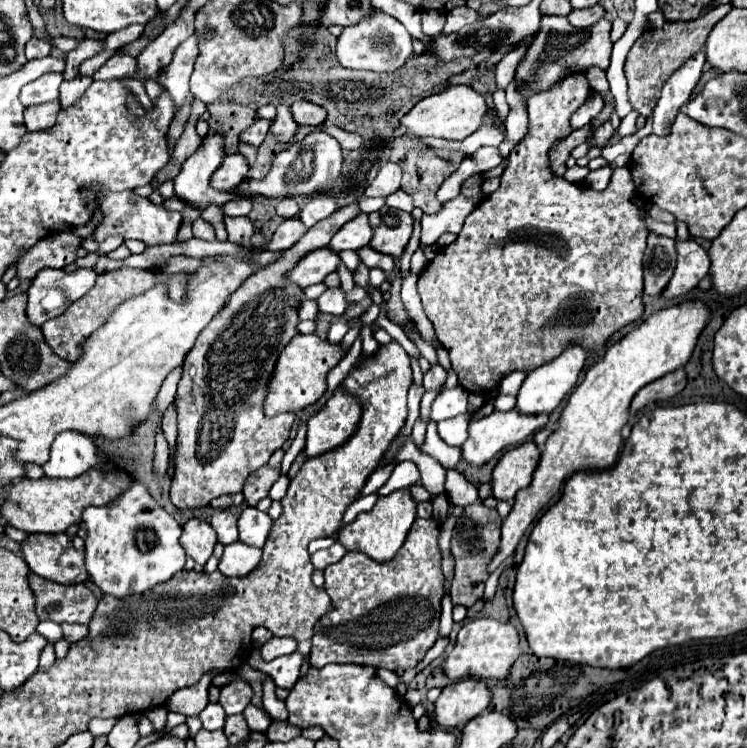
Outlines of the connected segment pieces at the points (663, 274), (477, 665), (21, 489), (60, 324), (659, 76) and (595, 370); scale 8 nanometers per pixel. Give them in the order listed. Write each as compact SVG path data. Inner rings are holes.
M649 233L647 239L647 251L643 257L643 267L645 267L645 295L661 295L663 289L667 287L673 271L675 271L675 241L663 235Z
M475 619L463 625L463 629L459 631L457 643L443 663L443 671L449 679L455 681L465 677L503 679L517 657L519 657L519 633L511 623L499 623L495 619Z
M91 469L89 473L75 479L27 479L19 477L11 483L9 495L1 505L1 517L7 525L21 529L25 533L63 533L69 525L81 521L81 513L89 505L105 505L121 495L131 485L131 475L127 471L103 473Z
M121 267L117 271L103 273L97 277L93 289L89 289L79 301L69 305L69 309L63 315L41 325L43 337L55 355L59 355L61 359L67 359L67 361L75 361L81 355L81 345L85 343L85 339L107 321L107 317L113 313L113 309L121 301L127 301L129 297L135 297L139 293L145 293L147 289L151 289L157 283L167 283L169 295L173 297L173 301L181 301L181 297L185 297L185 281L187 281L185 273L167 275L167 273L151 273L147 269L135 269L135 267Z
M731 3L725 5L717 5L715 9L707 11L705 15L697 17L695 21L679 21L679 23L665 23L663 27L655 27L647 33L643 33L635 45L631 47L629 55L627 55L627 63L625 63L625 75L629 81L629 103L635 111L639 111L641 115L651 113L651 109L657 105L659 95L661 95L661 87L665 85L665 81L689 59L693 57L699 49L705 47L707 35L711 33L711 29L715 27L717 21L721 21L729 11L731 11Z
M687 299L671 305L653 313L639 327L631 329L623 339L607 347L601 359L591 365L583 383L575 387L569 395L559 417L559 429L549 435L545 449L541 451L541 459L533 473L531 485L517 493L509 517L503 519L501 547L497 557L491 561L489 571L495 571L507 557L515 553L515 547L529 529L529 525L537 519L541 509L549 505L555 493L561 491L561 485L567 477L577 471L605 469L615 463L621 447L621 429L629 419L631 399L641 387L683 367L691 359L699 335L711 321L711 317L711 309L701 299ZM609 397L617 397L617 401Z

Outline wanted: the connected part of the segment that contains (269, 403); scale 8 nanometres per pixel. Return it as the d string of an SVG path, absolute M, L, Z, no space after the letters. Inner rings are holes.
M297 335L281 353L275 375L269 385L269 395L265 399L265 415L273 417L285 411L303 411L307 405L313 405L327 391L327 375L329 371L347 355L347 349L341 343L329 343L327 339L319 339L317 335Z

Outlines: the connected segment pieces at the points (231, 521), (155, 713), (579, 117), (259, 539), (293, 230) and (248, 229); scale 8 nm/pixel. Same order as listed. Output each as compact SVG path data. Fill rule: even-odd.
M217 511L211 517L209 523L217 531L219 543L229 545L229 543L235 543L237 541L237 517L233 513L229 513L229 511Z
M153 707L145 713L149 717L149 721L153 723L153 727L159 731L165 727L165 719L167 719L167 709L165 707Z
M595 93L593 101L585 101L585 103L573 113L573 117L571 117L571 127L573 127L573 129L585 127L585 125L603 109L603 105L605 105L605 103L603 103L601 95Z
M245 507L241 517L239 517L239 541L251 547L263 547L271 529L271 519L267 513L255 509L255 507Z
M291 217L291 219L285 219L277 231L273 233L271 241L267 243L267 251L271 253L277 253L277 251L285 251L289 247L293 247L303 235L305 235L307 227L301 223L299 217Z
M224 215L224 223L231 243L241 243L241 245L249 243L249 239L253 235L253 223L249 217L227 217Z

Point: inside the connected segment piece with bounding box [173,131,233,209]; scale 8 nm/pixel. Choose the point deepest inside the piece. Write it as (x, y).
(192, 186)

